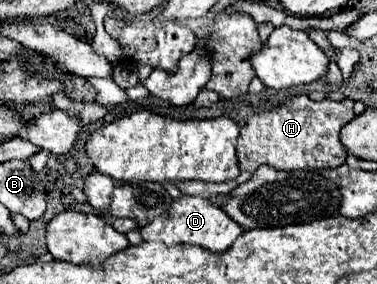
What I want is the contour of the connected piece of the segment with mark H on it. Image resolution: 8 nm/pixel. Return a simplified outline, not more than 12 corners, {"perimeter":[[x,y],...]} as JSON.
{"perimeter":[[294,96],[240,130],[240,176],[176,182],[228,194],[254,170],[322,170],[346,162],[340,130],[354,102]]}

